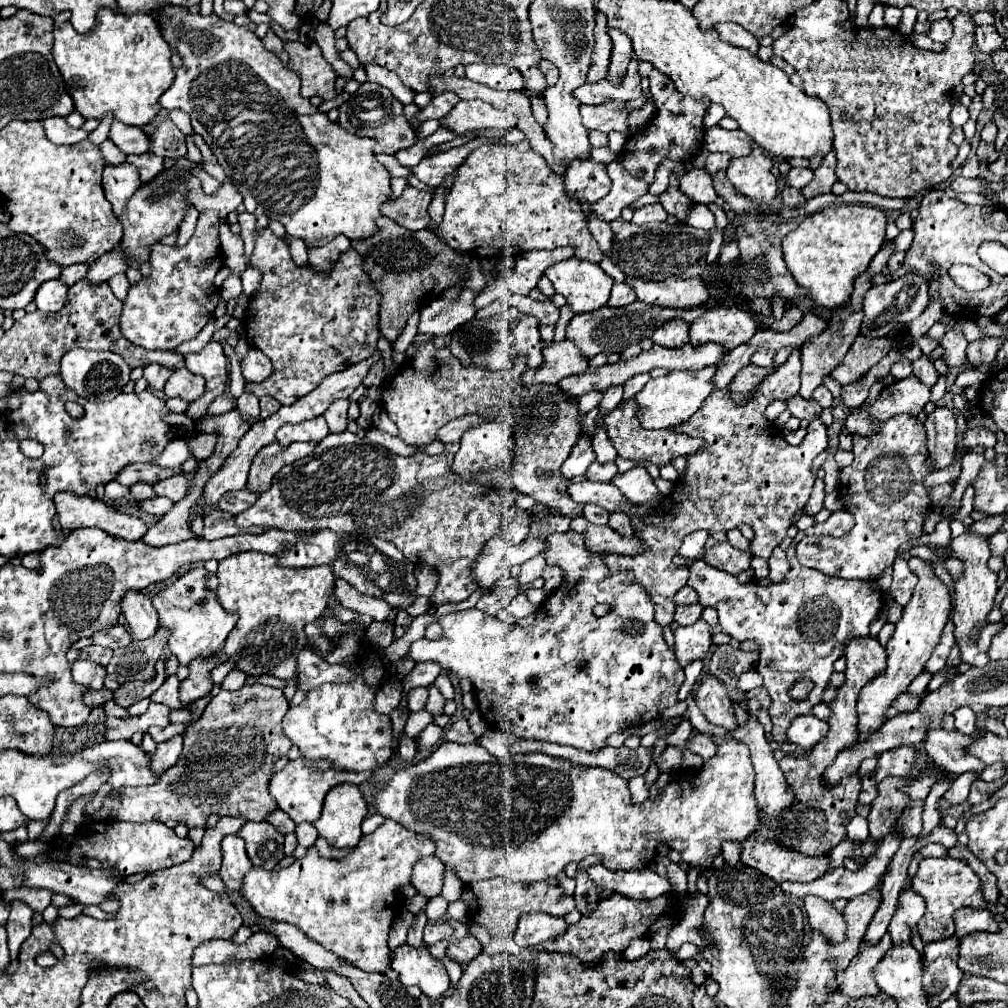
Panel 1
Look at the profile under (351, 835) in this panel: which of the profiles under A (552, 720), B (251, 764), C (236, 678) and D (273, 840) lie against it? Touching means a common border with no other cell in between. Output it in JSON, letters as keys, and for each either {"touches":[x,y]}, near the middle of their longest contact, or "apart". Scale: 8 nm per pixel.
{"A":"apart","B":"apart","C":"apart","D":"apart"}

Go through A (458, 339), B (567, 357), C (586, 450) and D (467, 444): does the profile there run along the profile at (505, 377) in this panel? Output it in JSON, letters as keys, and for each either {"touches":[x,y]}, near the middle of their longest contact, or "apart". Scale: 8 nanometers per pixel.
{"A":{"touches":[484,368]},"B":{"touches":[533,383]},"C":{"touches":[567,457]},"D":{"touches":[512,432]}}

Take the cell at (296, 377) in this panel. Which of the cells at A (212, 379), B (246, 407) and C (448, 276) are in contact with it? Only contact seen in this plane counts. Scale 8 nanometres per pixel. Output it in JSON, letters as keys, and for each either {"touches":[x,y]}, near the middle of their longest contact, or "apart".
{"A":"apart","B":{"touches":[252,392]},"C":{"touches":[372,285]}}

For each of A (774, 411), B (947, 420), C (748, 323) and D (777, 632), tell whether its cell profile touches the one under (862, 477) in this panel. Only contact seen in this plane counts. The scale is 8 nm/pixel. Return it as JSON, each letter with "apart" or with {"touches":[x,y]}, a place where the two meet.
{"A":"apart","B":{"touches":[927,448]},"C":"apart","D":{"touches":[834,537]}}

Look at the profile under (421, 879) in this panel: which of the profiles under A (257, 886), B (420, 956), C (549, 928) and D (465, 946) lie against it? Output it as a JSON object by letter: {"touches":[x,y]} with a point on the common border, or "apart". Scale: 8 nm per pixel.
{"A":{"touches":[415,865]},"B":"apart","C":"apart","D":"apart"}

